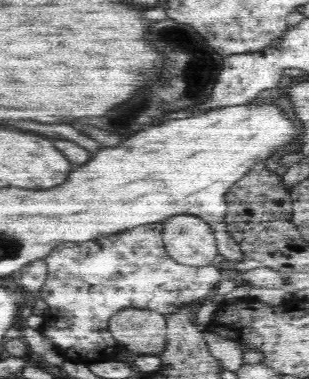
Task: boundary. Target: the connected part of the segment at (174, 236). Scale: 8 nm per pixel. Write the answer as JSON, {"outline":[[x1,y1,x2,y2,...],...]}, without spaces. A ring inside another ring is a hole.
{"outline":[[175,215,163,220,162,239,167,254,185,266,204,267,213,264,219,254,214,232,195,215]]}

